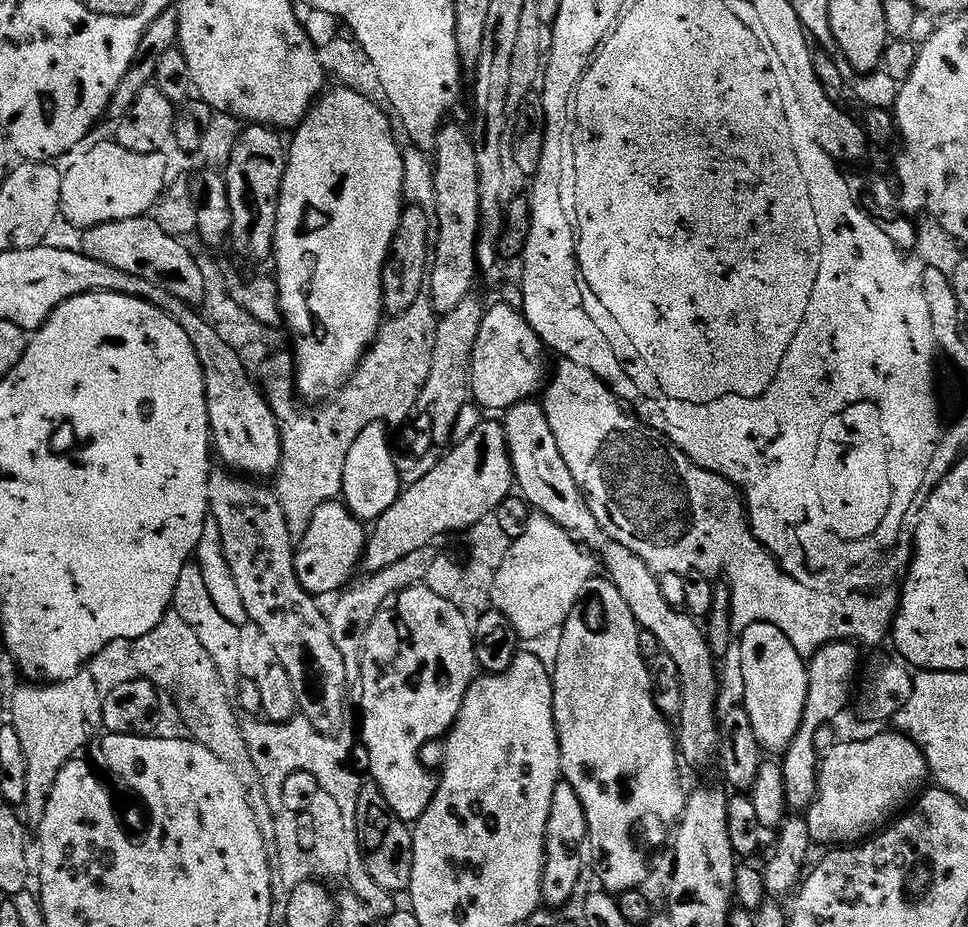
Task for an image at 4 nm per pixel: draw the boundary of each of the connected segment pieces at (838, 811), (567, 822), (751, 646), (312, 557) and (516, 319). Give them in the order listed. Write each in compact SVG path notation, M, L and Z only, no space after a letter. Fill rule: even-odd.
M891 731L868 736L865 740L852 740L849 744L836 744L829 750L828 757L825 760L823 757L819 761L818 783L814 789L814 799L811 801L813 804L809 806L808 812L806 811L809 837L813 845L852 846L871 837L877 829L887 825L905 807L903 804L908 799L911 801L923 789L930 773L922 750L903 732Z
M557 784L550 806L548 833L544 839L544 873L542 900L545 905L560 908L576 892L584 876L584 844L588 840L588 823L578 794L568 784Z
M755 624L747 630L739 633L738 648L740 644L740 676L744 679L744 701L742 707L748 712L750 724L753 727L757 742L762 746L765 741L773 740L779 744L782 750L787 750L790 742L798 734L800 723L806 710L806 698L808 697L808 664L805 657L778 630L778 626L769 624Z
M339 499L325 500L315 505L316 513L312 516L312 521L308 524L308 529L304 532L304 541L299 541L296 548L296 578L298 583L312 593L317 598L339 593L345 587L343 585L352 576L355 568L359 569L362 564L362 557L366 547L366 528L361 521L352 515L347 504Z
M496 304L493 308L489 307L484 313L484 321L478 330L478 338L474 342L474 350L472 351L472 363L470 365L470 392L474 397L474 400L477 400L482 407L489 408L492 412L500 412L499 414L507 413L508 409L513 408L516 404L523 404L531 401L533 397L535 397L532 395L534 395L536 391L539 393L546 384L546 376L544 380L544 354L546 355L546 348L544 344L541 343L539 337L536 336L535 330L533 330L528 324L527 318L524 316L523 311L516 309L515 312L515 310L508 304Z

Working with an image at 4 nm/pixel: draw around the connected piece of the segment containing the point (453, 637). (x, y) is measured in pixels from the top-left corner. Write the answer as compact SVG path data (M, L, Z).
M425 586L410 587L381 603L380 612L364 638L360 662L358 687L360 712L364 715L364 748L376 779L375 787L388 799L392 812L400 820L415 822L430 806L438 787L437 777L424 769L420 751L431 740L439 741L451 732L464 696L478 672L473 625L456 602L440 598Z

